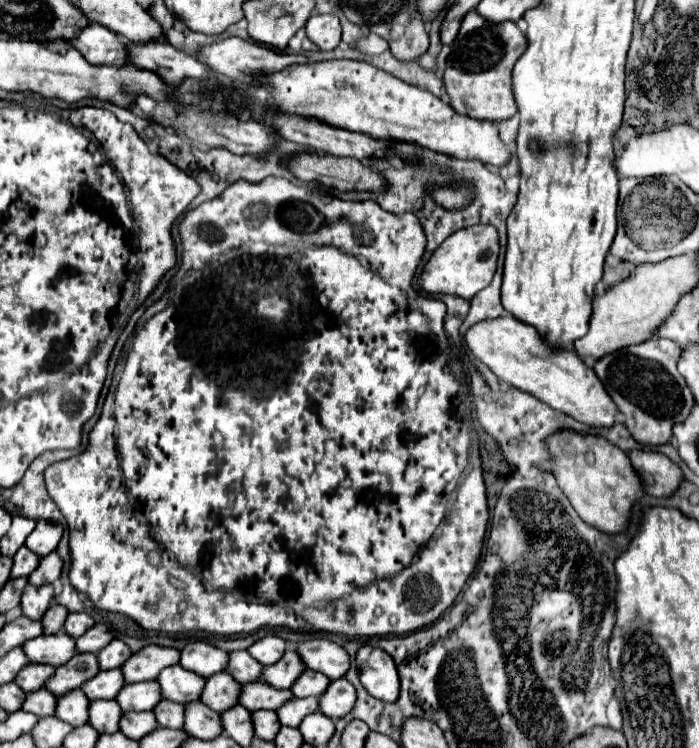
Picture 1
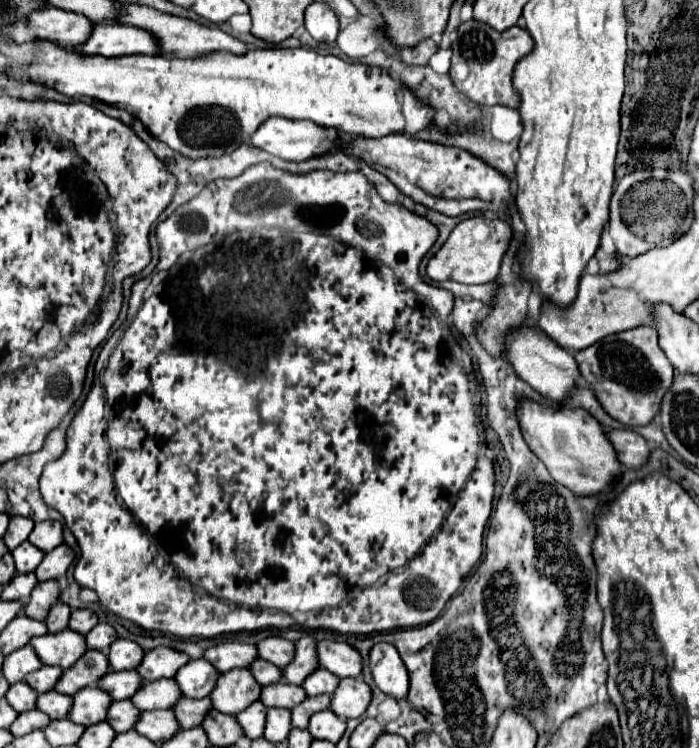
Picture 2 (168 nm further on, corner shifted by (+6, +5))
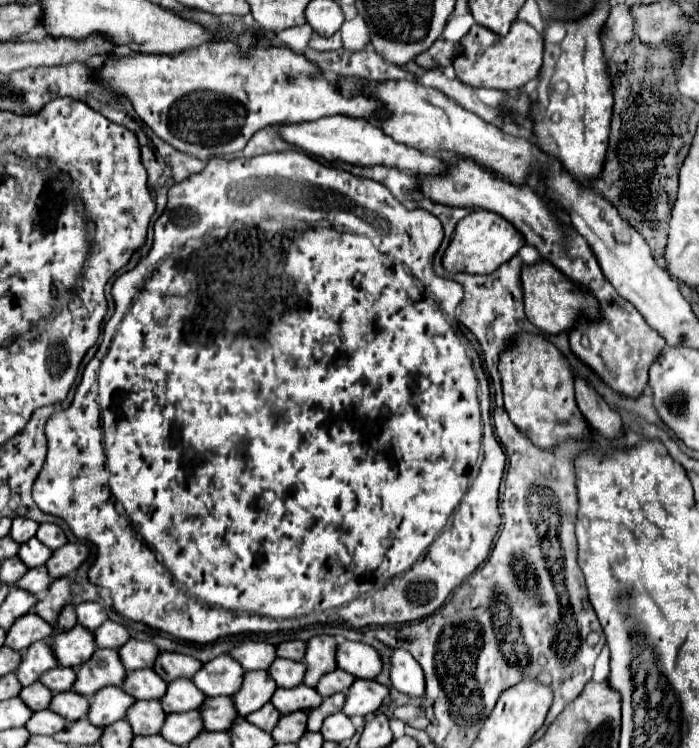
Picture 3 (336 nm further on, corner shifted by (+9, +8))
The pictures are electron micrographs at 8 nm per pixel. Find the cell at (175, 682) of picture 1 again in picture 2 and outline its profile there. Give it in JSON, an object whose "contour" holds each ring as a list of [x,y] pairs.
{"contour":[[[198,659],[182,667],[176,673],[176,681],[186,697],[202,699],[208,697],[210,691],[214,689],[214,683],[218,683],[218,675],[220,673],[214,669],[212,663],[208,663],[206,659]]]}

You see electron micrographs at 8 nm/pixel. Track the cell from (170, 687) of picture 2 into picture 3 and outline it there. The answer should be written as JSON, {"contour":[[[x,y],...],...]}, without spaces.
{"contour":[[[179,678],[167,684],[167,692],[159,702],[163,710],[169,714],[169,712],[197,710],[203,704],[203,700],[205,700],[203,692],[199,692],[189,678]]]}

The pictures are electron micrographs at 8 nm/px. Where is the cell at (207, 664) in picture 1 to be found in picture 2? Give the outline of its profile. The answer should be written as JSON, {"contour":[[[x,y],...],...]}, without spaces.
{"contour":[[[230,641],[230,643],[222,643],[222,645],[208,649],[204,653],[204,659],[210,661],[220,673],[226,673],[236,667],[248,669],[250,663],[254,663],[254,659],[258,659],[258,649],[256,649],[256,645],[250,645],[250,643]]]}

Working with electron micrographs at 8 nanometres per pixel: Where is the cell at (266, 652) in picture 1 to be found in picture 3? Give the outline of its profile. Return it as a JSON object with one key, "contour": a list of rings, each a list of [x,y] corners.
{"contour":[[[287,640],[287,642],[277,644],[277,656],[279,658],[289,658],[289,660],[303,660],[303,648],[305,648],[305,642]]]}

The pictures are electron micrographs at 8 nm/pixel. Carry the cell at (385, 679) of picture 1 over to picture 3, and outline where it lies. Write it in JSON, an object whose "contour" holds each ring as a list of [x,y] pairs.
{"contour":[[[391,648],[389,678],[393,688],[401,694],[407,694],[411,698],[423,696],[423,670],[407,650]]]}

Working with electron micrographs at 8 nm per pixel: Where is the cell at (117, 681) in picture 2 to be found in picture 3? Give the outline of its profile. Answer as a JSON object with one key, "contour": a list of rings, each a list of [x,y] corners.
{"contour":[[[151,668],[127,672],[121,688],[135,700],[159,700],[167,690],[167,682],[159,680]]]}

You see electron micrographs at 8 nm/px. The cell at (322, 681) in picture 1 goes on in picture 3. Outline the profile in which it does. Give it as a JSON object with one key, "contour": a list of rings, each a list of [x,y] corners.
{"contour":[[[333,670],[333,672],[327,672],[321,676],[321,680],[317,682],[315,690],[321,694],[321,696],[331,696],[335,692],[343,692],[347,690],[351,684],[353,684],[353,676],[343,672],[343,670]]]}

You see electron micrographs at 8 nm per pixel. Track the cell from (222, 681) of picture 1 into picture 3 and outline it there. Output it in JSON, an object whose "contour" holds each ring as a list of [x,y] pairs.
{"contour":[[[263,670],[257,672],[245,672],[243,684],[239,692],[235,692],[233,704],[239,716],[247,716],[249,712],[259,710],[263,704],[267,704],[275,692],[277,684],[271,680],[271,676]]]}

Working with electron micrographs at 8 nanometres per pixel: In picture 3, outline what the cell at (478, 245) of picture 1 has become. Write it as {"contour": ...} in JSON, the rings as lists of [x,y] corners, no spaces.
{"contour":[[[473,210],[469,216],[459,220],[455,234],[443,254],[443,268],[447,272],[467,272],[467,274],[491,274],[501,264],[511,260],[521,246],[525,244],[523,236],[511,226],[503,216],[487,212],[487,210]]]}

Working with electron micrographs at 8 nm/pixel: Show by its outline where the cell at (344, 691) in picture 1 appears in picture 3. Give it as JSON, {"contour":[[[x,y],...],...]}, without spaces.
{"contour":[[[357,678],[349,688],[347,688],[347,698],[343,704],[343,714],[347,716],[367,716],[373,714],[381,704],[383,698],[389,696],[389,690],[375,680],[363,680]]]}

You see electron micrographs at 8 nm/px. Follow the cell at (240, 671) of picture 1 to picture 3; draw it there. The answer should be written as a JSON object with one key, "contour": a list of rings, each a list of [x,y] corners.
{"contour":[[[277,658],[277,660],[273,660],[273,664],[269,666],[267,672],[277,682],[277,686],[281,686],[281,688],[293,688],[293,684],[301,684],[305,668],[303,668],[303,662]]]}

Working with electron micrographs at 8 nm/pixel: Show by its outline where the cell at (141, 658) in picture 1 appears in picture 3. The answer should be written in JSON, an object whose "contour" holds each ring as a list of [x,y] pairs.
{"contour":[[[159,652],[153,670],[163,680],[171,682],[175,678],[191,678],[201,668],[201,662],[193,656],[185,656],[179,652]]]}

